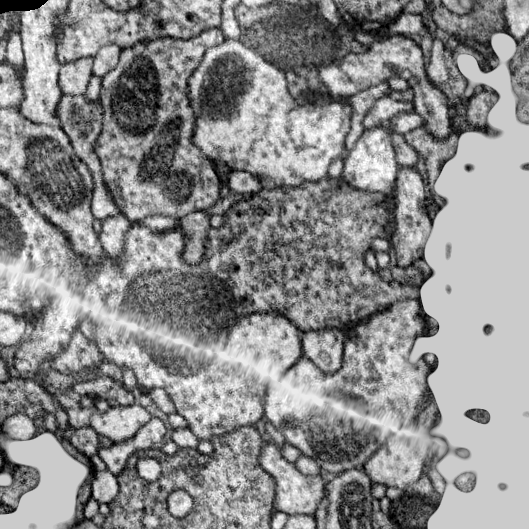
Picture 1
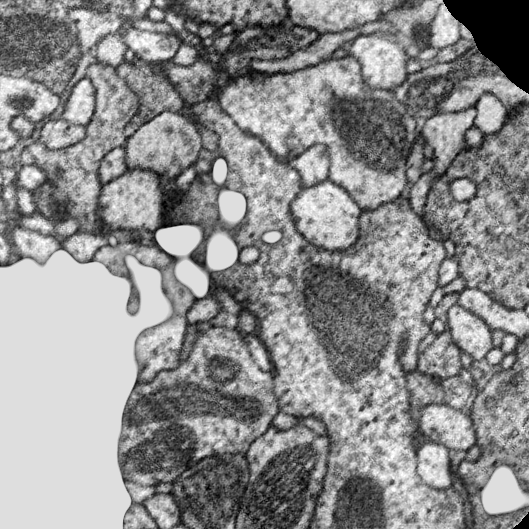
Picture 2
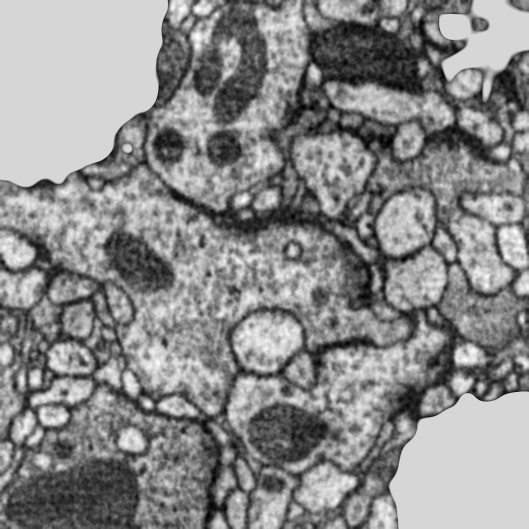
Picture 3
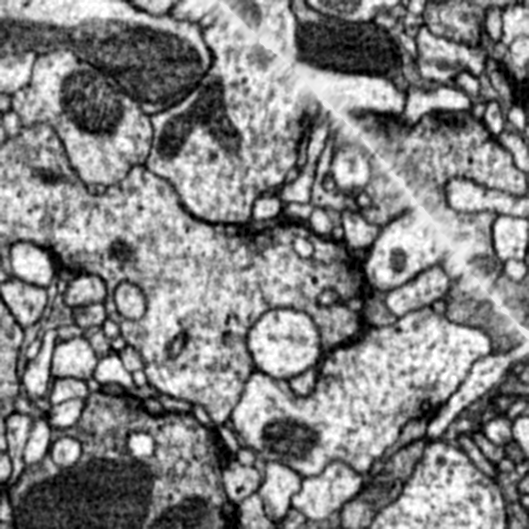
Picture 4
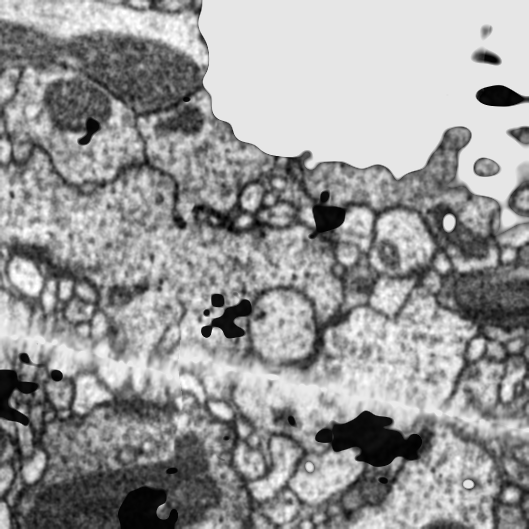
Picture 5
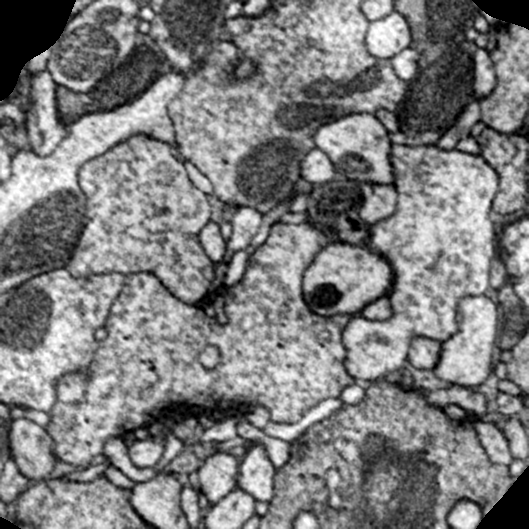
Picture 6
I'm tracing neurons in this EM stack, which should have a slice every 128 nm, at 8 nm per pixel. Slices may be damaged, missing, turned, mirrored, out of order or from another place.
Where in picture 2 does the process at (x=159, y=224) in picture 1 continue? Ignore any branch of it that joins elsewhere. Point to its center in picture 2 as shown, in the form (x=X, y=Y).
(x=262, y=357)

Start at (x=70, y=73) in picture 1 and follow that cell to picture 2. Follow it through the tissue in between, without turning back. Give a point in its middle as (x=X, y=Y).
(x=163, y=507)

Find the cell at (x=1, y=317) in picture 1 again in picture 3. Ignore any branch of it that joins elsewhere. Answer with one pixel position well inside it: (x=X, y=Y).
(x=17, y=253)

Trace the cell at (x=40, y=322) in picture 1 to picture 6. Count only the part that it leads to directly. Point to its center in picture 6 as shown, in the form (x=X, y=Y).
(x=159, y=502)

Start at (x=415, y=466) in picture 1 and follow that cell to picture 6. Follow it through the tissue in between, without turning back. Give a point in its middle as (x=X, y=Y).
(x=466, y=358)

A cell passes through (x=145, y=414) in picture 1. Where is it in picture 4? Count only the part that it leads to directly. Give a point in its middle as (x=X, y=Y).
(x=74, y=359)

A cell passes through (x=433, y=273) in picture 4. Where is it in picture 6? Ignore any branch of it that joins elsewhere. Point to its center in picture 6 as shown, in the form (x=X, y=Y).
(x=380, y=201)

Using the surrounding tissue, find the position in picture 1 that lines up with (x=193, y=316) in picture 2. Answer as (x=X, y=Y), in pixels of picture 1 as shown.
(x=245, y=175)

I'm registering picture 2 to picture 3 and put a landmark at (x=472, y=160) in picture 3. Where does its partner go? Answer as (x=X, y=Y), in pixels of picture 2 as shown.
(x=44, y=192)

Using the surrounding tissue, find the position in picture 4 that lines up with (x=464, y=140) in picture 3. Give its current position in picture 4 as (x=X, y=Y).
(x=458, y=135)

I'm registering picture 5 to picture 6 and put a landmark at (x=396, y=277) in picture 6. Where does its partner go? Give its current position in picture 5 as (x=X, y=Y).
(x=321, y=371)

